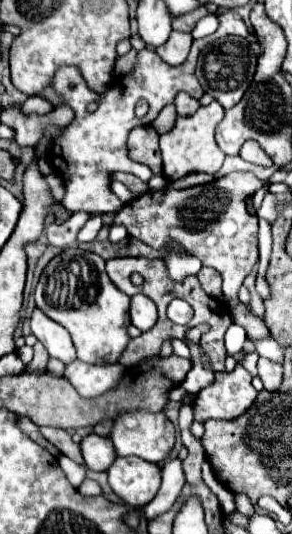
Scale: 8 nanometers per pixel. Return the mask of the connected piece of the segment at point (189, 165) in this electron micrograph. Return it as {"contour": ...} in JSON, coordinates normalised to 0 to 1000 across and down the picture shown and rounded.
{"contour":[[[726,189],[719,197],[685,200],[664,215],[610,219],[589,245],[548,253],[548,283],[555,283],[555,305],[562,305],[555,324],[575,339],[603,339],[651,324],[733,328],[760,313],[760,301],[774,290],[753,283],[733,260],[733,242],[760,227],[760,219],[767,219],[760,197],[747,189]]]}

